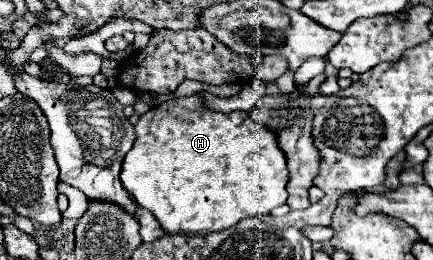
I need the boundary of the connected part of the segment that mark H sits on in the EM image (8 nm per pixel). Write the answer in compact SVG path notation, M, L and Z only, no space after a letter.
M199 95L171 99L141 115L135 125L135 143L123 159L123 187L149 209L167 233L213 233L223 231L245 217L263 217L287 201L287 157L277 137L247 111L217 113L203 107Z

